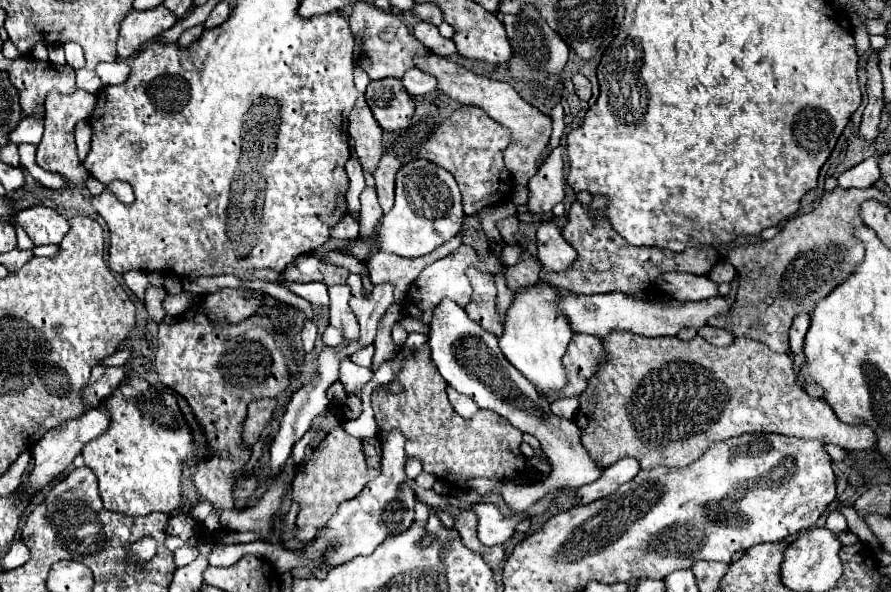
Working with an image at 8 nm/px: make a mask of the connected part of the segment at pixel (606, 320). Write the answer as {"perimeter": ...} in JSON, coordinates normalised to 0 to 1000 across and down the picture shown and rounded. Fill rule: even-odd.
{"perimeter":[[[685,493],[685,497],[635,497],[629,500],[624,510],[624,520],[637,537],[637,547],[642,561],[653,561],[653,564],[667,564],[667,568],[682,568],[689,557],[696,561],[709,561],[709,564],[723,564],[723,568],[759,568],[768,551],[781,551],[788,554],[795,537],[806,534],[806,530],[817,530],[819,514],[806,500],[806,503],[795,503],[786,510],[763,510],[763,507],[747,507],[747,510],[725,510],[725,507],[714,507],[696,493]]]}

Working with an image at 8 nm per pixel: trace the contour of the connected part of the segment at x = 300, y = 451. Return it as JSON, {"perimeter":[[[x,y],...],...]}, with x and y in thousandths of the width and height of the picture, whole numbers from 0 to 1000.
{"perimeter":[[[350,726],[348,730],[343,730],[341,733],[341,740],[330,753],[330,760],[328,760],[328,777],[330,777],[330,791],[332,791],[332,784],[337,784],[339,780],[339,774],[341,774],[341,757],[346,753],[346,747],[348,747],[348,740],[350,740],[352,733],[350,733]]]}

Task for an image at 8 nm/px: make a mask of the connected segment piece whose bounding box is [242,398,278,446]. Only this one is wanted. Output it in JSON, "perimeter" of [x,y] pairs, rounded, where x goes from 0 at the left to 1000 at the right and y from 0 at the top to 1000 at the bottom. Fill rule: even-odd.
{"perimeter":[[[296,672],[278,682],[278,706],[274,713],[274,750],[287,750],[299,716],[305,709],[305,699],[312,686],[310,672]]]}

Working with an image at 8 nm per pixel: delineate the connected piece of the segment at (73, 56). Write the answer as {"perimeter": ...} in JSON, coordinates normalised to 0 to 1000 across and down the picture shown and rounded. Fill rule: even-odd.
{"perimeter":[[[74,71],[72,74],[72,84],[74,84],[74,105],[83,115],[83,118],[90,118],[94,111],[94,88],[90,81],[90,74],[85,71]]]}

